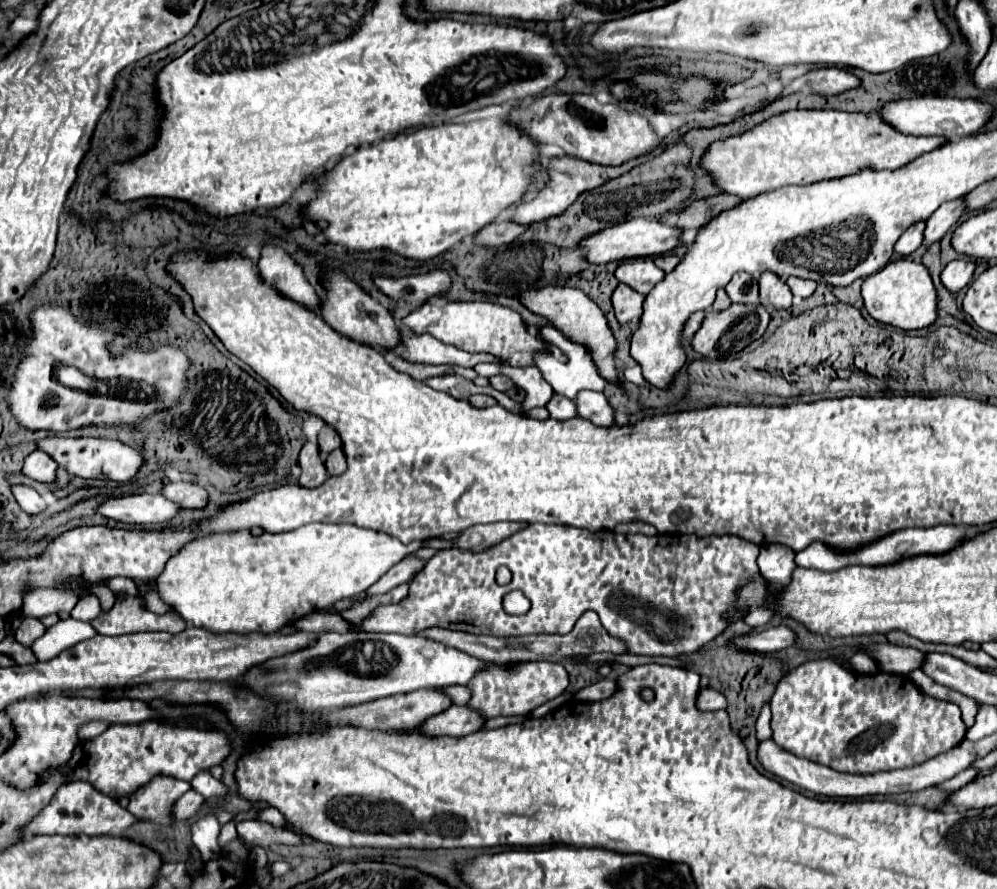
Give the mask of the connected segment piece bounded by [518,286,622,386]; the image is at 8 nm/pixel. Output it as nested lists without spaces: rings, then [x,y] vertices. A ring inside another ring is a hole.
[[[544,286],[542,290],[530,290],[530,294],[518,294],[518,300],[530,312],[546,318],[550,322],[550,326],[560,330],[570,342],[582,344],[590,352],[600,376],[606,382],[622,386],[622,382],[618,380],[618,366],[616,366],[616,358],[614,358],[618,344],[612,334],[612,328],[608,326],[608,320],[606,320],[604,312],[598,308],[598,304],[594,300],[590,300],[582,290],[568,288],[568,286]]]

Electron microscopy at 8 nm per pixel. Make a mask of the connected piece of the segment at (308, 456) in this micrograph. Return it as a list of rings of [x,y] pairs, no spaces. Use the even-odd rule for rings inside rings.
[[[306,442],[302,452],[300,452],[300,480],[298,484],[304,488],[318,488],[322,486],[322,482],[326,482],[328,474],[326,474],[326,466],[324,466],[324,458],[318,450],[316,442]]]

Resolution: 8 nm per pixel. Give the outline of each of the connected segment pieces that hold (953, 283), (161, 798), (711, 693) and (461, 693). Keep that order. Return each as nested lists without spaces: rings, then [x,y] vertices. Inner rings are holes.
[[[962,258],[954,260],[942,270],[942,282],[950,292],[956,294],[958,290],[962,290],[964,286],[970,284],[970,280],[974,276],[974,270],[976,270],[976,262],[962,260]]]
[[[156,776],[150,784],[142,786],[130,796],[128,810],[140,820],[154,824],[172,824],[170,808],[186,790],[190,790],[188,782]]]
[[[704,688],[698,694],[698,708],[700,710],[726,710],[726,698],[718,694],[714,688]]]
[[[454,685],[441,688],[441,690],[450,696],[453,704],[465,705],[471,698],[471,691],[467,686]]]

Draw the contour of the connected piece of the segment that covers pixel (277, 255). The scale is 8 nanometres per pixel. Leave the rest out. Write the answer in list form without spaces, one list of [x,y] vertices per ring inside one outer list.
[[[266,244],[260,252],[258,270],[262,280],[278,288],[280,294],[284,294],[286,298],[294,298],[296,302],[302,302],[306,308],[318,312],[320,296],[304,278],[302,268],[290,258],[290,254],[284,248]]]

